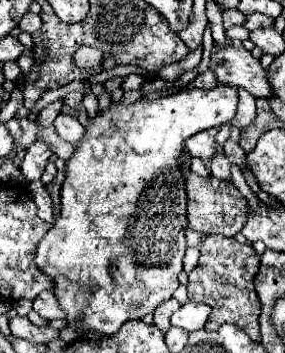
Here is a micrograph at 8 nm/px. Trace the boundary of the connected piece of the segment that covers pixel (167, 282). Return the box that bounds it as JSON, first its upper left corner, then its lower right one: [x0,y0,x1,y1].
[35,85,237,335]

